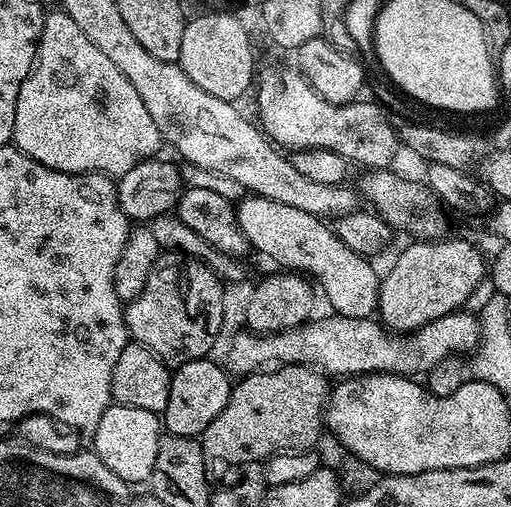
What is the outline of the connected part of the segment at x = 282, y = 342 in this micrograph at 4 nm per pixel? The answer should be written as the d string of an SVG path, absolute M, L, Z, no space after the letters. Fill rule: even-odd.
M469 311L449 313L408 335L386 329L373 317L328 316L318 316L293 329L266 334L256 331L235 334L229 345L228 372L248 375L279 369L282 365L312 365L326 375L338 373L336 376L341 379L366 373L425 375L443 360L463 353L472 354L481 342L481 322Z

